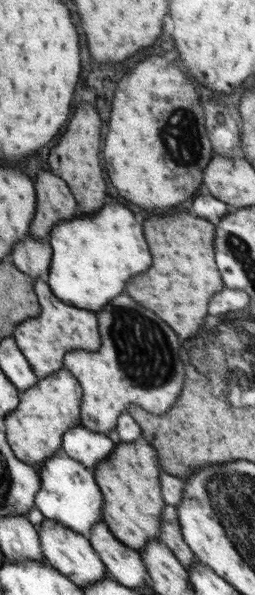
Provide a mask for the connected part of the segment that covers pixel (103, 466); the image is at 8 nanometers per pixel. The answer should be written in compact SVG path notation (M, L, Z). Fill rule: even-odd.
M142 436L135 442L119 442L106 459L96 464L93 472L104 494L104 522L109 530L124 544L136 551L159 540L161 515L165 500L162 494L160 458L151 443Z

